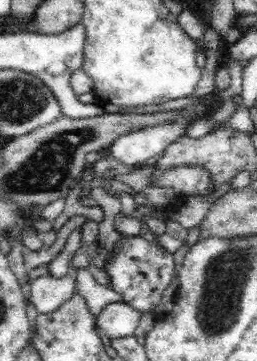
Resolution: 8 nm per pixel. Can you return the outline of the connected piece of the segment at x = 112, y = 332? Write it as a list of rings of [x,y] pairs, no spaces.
[[[124,301],[109,303],[99,314],[96,323],[110,339],[121,339],[129,337],[137,329],[141,314]]]

